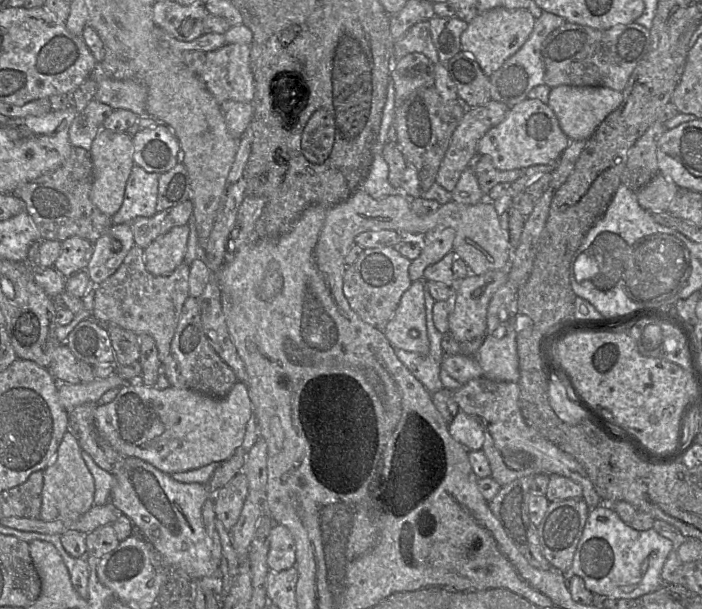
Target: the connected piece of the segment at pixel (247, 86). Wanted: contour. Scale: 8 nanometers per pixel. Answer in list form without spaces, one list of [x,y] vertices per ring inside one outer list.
[[[226,44],[209,52],[182,52],[183,63],[203,82],[207,90],[221,105],[225,101],[253,103],[255,81],[250,66],[251,47],[248,44]]]

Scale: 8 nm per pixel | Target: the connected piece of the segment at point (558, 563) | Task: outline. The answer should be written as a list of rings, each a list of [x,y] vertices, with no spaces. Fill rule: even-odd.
[[[582,498],[551,501],[549,503],[543,519],[537,526],[537,531],[542,553],[550,563],[551,568],[564,574],[570,574],[574,555],[582,536],[589,510],[590,508]]]

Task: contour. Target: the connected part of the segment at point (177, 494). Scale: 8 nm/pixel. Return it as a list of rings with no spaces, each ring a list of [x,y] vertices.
[[[242,448],[236,450],[230,458],[221,462],[207,484],[182,483],[170,474],[158,470],[153,465],[135,457],[125,457],[124,463],[115,474],[110,501],[126,515],[135,529],[170,563],[187,573],[193,580],[218,574],[218,564],[212,558],[203,523],[203,504],[214,493],[225,486],[243,468],[247,452]]]

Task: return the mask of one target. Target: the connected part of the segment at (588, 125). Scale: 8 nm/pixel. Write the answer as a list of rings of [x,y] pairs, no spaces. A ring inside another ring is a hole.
[[[560,85],[551,88],[548,105],[554,111],[562,131],[570,140],[588,140],[601,122],[623,101],[621,91],[599,86]]]

